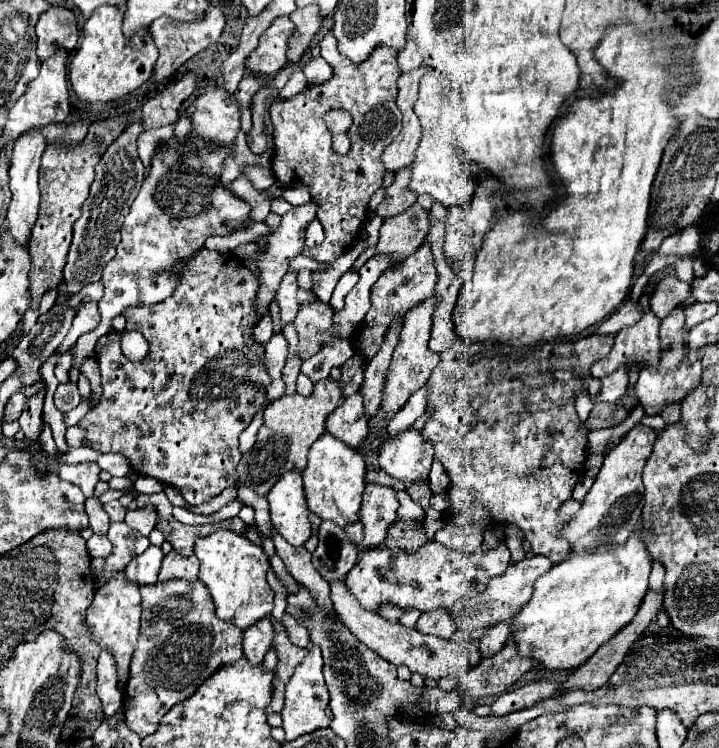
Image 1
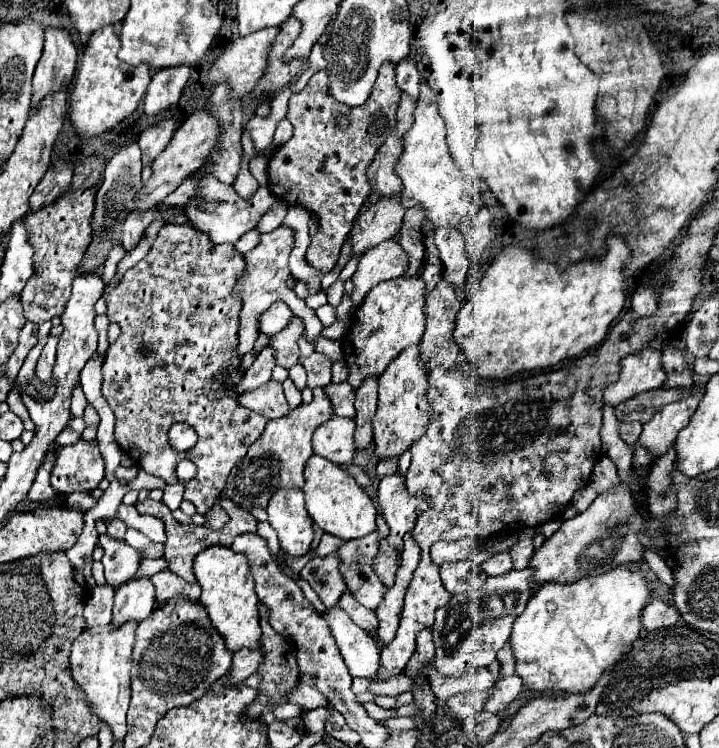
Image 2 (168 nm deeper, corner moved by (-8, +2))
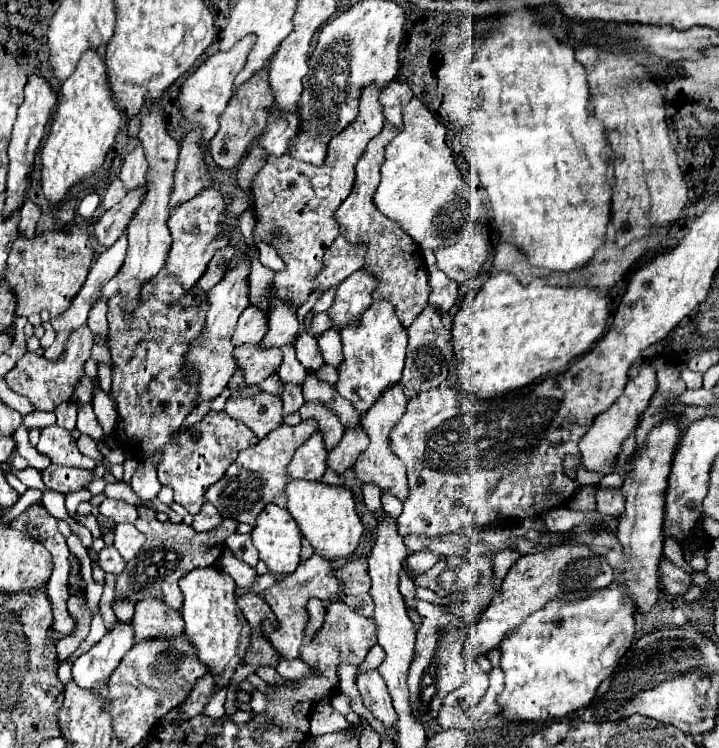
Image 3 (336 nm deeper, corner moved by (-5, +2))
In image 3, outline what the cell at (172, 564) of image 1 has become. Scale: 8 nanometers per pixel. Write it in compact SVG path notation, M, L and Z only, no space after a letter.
M143 600L135 606L133 616L133 630L135 642L153 640L153 638L175 638L183 634L183 620L179 612L173 612L171 608L165 608L161 600Z

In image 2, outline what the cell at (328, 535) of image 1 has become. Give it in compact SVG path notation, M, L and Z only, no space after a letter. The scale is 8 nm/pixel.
M328 554L324 558L312 558L300 574L318 592L324 606L336 604L346 590L346 580L340 574L340 558L336 554Z

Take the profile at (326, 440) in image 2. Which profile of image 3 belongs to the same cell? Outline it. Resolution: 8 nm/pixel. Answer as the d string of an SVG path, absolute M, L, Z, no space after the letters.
M315 432L287 464L289 480L319 480L327 468L327 450L321 444L321 432Z

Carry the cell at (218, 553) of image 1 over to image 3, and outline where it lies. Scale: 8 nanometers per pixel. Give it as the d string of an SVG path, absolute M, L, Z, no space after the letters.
M197 568L179 580L179 588L183 592L181 616L185 622L185 638L195 646L197 660L207 666L207 672L215 680L215 692L219 692L233 676L235 666L243 660L249 646L249 624L245 622L241 610L235 602L235 584L229 576L223 576L221 570Z

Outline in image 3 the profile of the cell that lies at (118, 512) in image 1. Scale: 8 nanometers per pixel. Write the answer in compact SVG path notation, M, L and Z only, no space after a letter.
M115 546L111 548L103 548L99 552L99 568L103 572L111 572L111 574L121 574L125 568L125 560L121 558L121 554L117 552Z

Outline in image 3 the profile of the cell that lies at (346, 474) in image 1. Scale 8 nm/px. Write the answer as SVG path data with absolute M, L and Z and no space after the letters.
M291 480L285 488L287 510L297 522L301 536L309 540L313 552L325 560L339 560L353 554L359 540L363 538L363 524L355 512L353 494L343 486L329 486L323 482L309 480Z

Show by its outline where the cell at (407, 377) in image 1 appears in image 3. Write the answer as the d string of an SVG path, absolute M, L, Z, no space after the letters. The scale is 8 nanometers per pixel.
M397 384L397 388L389 388L389 392L385 392L385 396L381 396L381 400L377 400L377 404L373 404L373 408L369 408L369 412L365 412L365 416L361 418L361 426L363 426L365 434L369 436L369 446L365 452L359 454L359 458L353 466L355 476L363 484L377 484L381 488L381 494L391 494L391 496L399 498L401 502L407 500L407 496L409 496L407 476L405 476L405 466L401 464L401 460L397 460L393 456L393 452L389 452L389 432L395 428L399 418L405 414L405 406L407 406L407 398L401 392L401 384Z

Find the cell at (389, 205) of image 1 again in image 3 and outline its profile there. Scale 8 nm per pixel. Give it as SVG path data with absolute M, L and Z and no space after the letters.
M339 236L325 252L323 270L317 272L311 292L323 294L329 288L339 286L355 270L361 270L361 252L365 252L365 248L357 248L357 252L353 252L353 248L349 248L349 244Z

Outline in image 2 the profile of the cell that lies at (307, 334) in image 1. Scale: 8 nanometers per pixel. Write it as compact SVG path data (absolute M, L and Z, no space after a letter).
M298 316L292 318L288 328L284 328L276 336L272 336L270 344L276 348L276 360L282 368L292 368L296 364L296 360L300 358L298 340L302 336L304 336L304 322Z

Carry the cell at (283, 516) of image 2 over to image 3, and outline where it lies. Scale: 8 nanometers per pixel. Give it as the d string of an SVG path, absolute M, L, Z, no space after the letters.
M275 504L265 508L265 512L257 516L251 538L259 552L259 560L267 564L271 574L295 572L301 562L301 534L285 508L277 508Z

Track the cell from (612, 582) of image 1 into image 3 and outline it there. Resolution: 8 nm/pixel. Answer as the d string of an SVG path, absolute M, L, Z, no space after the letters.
M611 584L609 588L597 590L591 596L569 602L563 598L551 600L543 610L531 614L521 628L509 638L505 638L499 646L501 650L501 668L505 672L505 688L497 696L501 706L501 716L505 722L545 722L553 718L563 718L571 712L587 708L595 698L597 686L613 674L621 656L629 650L635 634L635 618L633 606L621 604L623 588Z

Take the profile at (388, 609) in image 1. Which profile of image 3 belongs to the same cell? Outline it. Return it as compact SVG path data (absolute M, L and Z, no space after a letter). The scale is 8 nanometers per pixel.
M311 556L309 560L301 562L299 568L285 576L283 580L279 580L275 586L267 588L263 592L263 600L271 606L271 610L275 612L277 620L279 620L279 630L271 630L267 632L269 634L269 640L271 644L275 646L275 650L285 656L287 660L293 660L297 658L297 652L299 652L299 646L303 644L303 628L309 620L309 614L307 614L307 600L309 598L331 598L331 596L337 596L339 592L339 584L337 584L337 578L335 578L335 570L329 568L331 562L327 560L321 560L321 556Z

